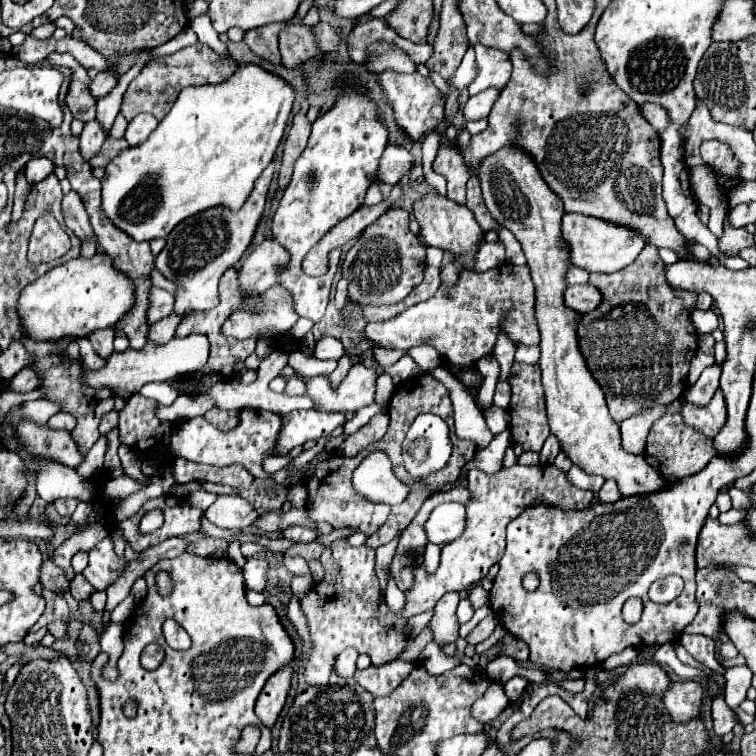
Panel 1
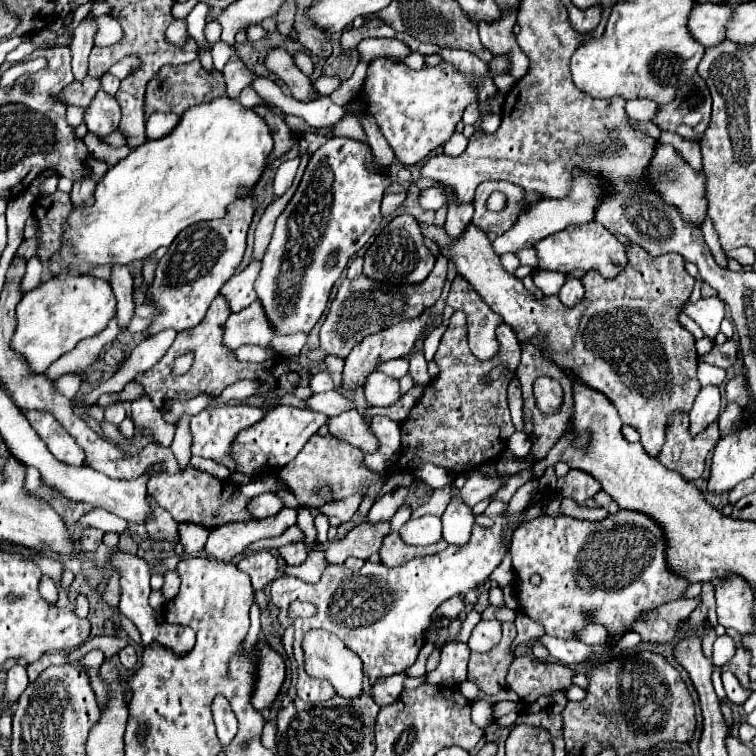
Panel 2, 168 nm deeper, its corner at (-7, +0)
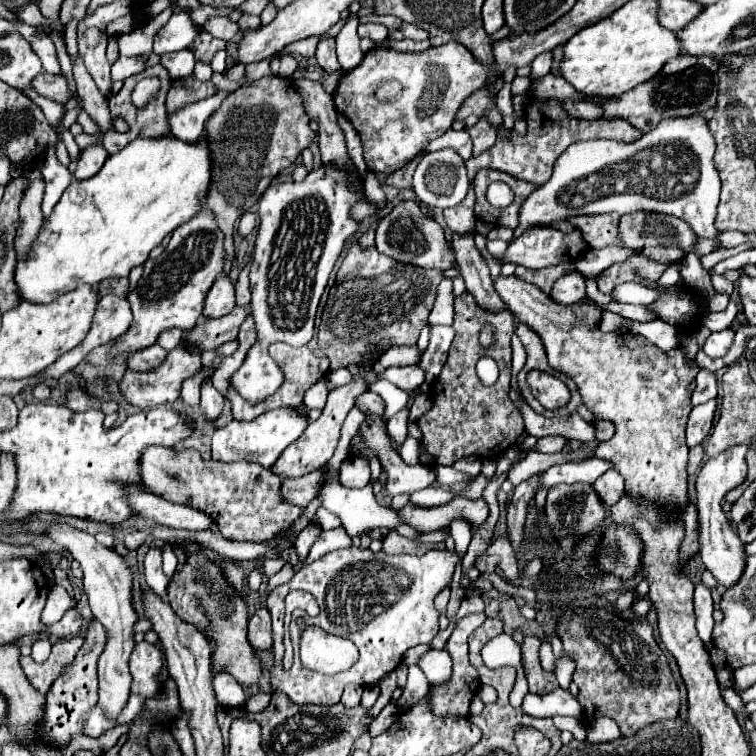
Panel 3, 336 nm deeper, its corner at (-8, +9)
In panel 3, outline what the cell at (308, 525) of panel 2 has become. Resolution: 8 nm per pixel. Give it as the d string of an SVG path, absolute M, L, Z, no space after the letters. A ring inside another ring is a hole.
M308 524L308 528L304 528L302 532L300 532L300 536L298 536L298 540L296 540L296 552L298 552L298 556L300 556L300 560L306 560L306 556L308 556L308 552L310 552L310 548L312 548L312 544L316 542L316 538L320 536L320 532L322 532L322 528L320 528L320 524Z

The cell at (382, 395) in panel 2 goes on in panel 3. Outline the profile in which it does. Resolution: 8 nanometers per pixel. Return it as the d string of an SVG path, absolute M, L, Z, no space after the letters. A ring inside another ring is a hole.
M402 366L402 368L386 368L384 372L378 374L380 378L392 382L394 386L398 386L404 392L412 392L416 386L420 386L424 382L424 372L420 370L420 366Z

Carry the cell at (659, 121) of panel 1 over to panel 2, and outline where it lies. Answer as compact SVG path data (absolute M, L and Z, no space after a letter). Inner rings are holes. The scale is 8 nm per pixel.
M635 99L635 101L627 101L625 103L627 115L631 119L637 119L637 121L651 121L655 109L657 109L657 105L647 101L647 99Z

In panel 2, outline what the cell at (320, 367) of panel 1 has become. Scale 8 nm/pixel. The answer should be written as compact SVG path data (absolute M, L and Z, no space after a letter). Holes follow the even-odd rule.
M401 357L401 359L393 359L393 361L385 361L385 363L377 365L377 369L383 373L387 373L389 377L401 379L401 377L409 371L409 361L407 361L405 357Z

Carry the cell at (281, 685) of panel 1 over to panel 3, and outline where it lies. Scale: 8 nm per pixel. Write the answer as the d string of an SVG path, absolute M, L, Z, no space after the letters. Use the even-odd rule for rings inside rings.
M188 556L186 564L174 574L168 586L168 600L172 610L186 622L196 624L208 640L216 644L212 652L214 672L228 670L244 688L256 686L262 676L262 660L248 642L248 612L246 602L226 584L220 568L206 556Z

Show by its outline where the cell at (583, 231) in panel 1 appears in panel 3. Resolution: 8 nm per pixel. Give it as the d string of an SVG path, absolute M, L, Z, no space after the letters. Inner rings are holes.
M536 226L526 230L526 234L518 236L510 244L508 252L504 254L504 260L538 270L562 262L572 262L588 248L590 246L580 230L562 234L562 230L556 228Z

